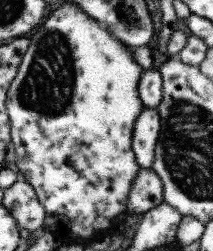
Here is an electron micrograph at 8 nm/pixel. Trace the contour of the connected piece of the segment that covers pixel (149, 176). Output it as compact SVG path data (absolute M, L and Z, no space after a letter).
M144 169L132 184L127 201L127 211L130 214L143 215L147 211L165 202L165 187L163 179L153 169Z

